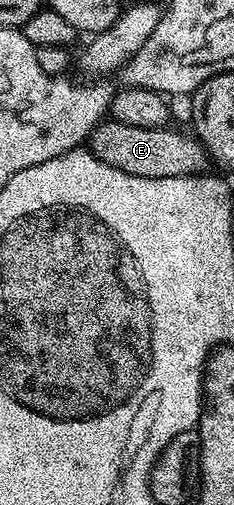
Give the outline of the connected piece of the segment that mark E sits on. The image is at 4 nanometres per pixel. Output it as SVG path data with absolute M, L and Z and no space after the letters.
M104 120L91 132L89 149L105 164L125 172L129 176L141 176L142 178L176 178L177 176L199 176L209 166L207 150L199 143L199 139L190 133L182 134L172 128L133 128L133 124L121 124L114 120Z

